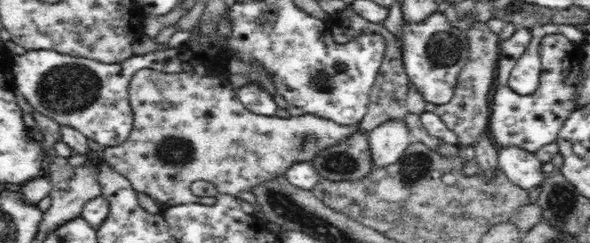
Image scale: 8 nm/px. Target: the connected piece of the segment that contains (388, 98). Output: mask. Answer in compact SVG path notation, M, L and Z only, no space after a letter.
M383 24L378 25L378 27L374 29L374 34L375 33L378 33L378 36L386 41L386 55L384 55L384 60L375 79L373 89L370 91L369 107L366 115L364 115L360 123L360 133L366 135L368 131L378 127L379 124L384 123L390 118L394 120L404 119L404 113L408 112L407 95L411 85L409 77L405 73L403 56L401 55L401 49L399 49L398 39L390 31L387 31L383 27Z

